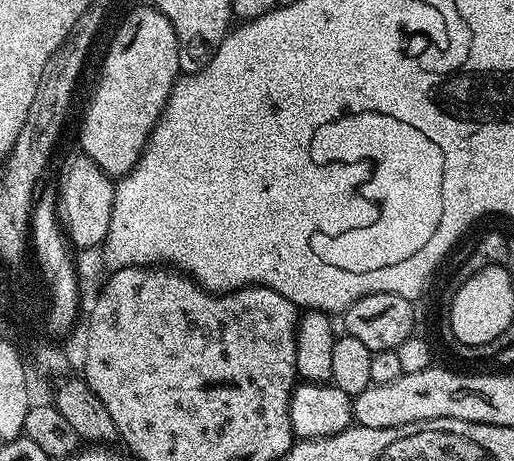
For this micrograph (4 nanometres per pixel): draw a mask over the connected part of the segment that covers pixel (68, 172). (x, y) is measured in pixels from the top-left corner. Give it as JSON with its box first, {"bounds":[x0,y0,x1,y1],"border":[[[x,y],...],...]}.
{"bounds":[56,152,115,249],"border":[[[74,152],[74,157],[69,157],[61,165],[61,182],[56,182],[57,189],[57,212],[60,216],[60,222],[64,226],[69,243],[81,249],[93,249],[102,244],[108,238],[109,228],[111,227],[111,211],[113,210],[113,200],[115,199],[115,181],[99,168],[84,153]]]}

